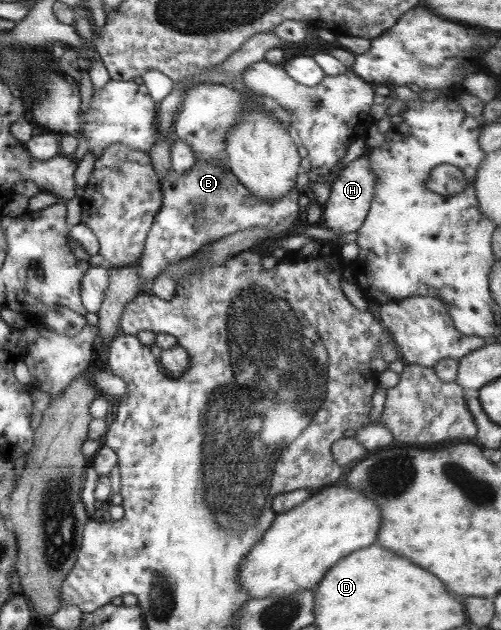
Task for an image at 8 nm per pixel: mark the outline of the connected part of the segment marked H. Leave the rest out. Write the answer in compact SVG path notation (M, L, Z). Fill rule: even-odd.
M367 149L363 155L357 157L342 168L330 185L329 199L323 206L323 222L327 229L340 235L356 232L365 221L370 203L373 201L375 189L375 175L370 170L370 156Z

